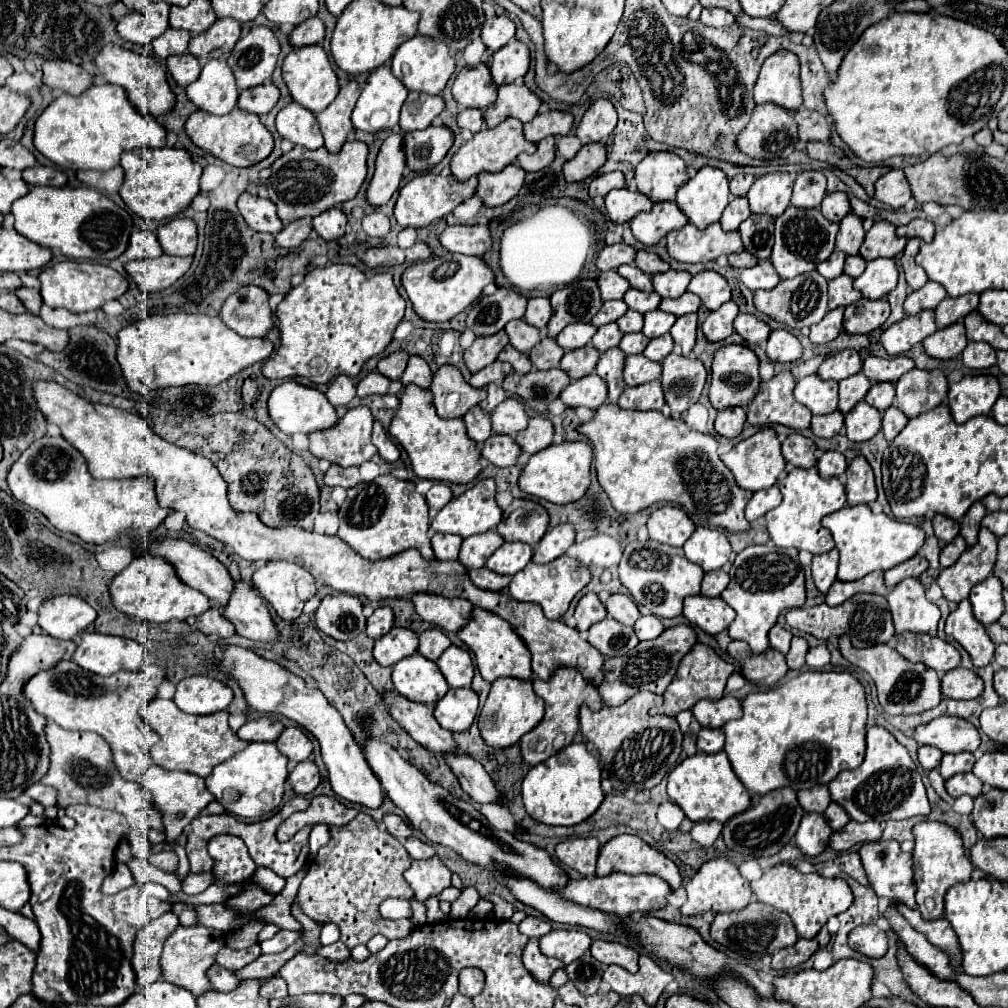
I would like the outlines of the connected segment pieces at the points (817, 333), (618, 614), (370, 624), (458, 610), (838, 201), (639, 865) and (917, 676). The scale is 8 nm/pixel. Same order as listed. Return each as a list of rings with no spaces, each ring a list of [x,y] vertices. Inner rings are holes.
[[[844,308],[830,310],[818,324],[810,328],[810,340],[814,344],[824,344],[834,340],[842,332],[842,314],[844,314]]]
[[[612,594],[608,600],[606,600],[606,610],[608,614],[618,620],[620,624],[628,624],[628,626],[634,626],[634,622],[640,618],[640,612],[638,612],[638,606],[636,602],[626,596],[626,594]]]
[[[382,606],[382,608],[376,608],[374,614],[368,618],[366,634],[376,640],[376,638],[382,638],[384,634],[388,634],[392,626],[394,626],[394,612],[388,606]]]
[[[412,594],[412,604],[422,620],[448,632],[460,630],[472,612],[472,604],[460,598],[444,598],[434,594]]]
[[[830,192],[824,196],[820,204],[820,212],[830,220],[830,222],[840,222],[848,212],[850,212],[850,202],[844,192]]]
[[[632,834],[614,836],[602,846],[596,876],[608,876],[612,872],[656,874],[664,878],[674,890],[680,886],[678,866],[662,852],[650,848],[642,838]]]
[[[840,636],[840,652],[842,656],[852,662],[854,666],[868,672],[878,688],[878,700],[886,714],[898,716],[898,714],[922,714],[926,710],[932,710],[942,700],[942,688],[940,678],[936,670],[924,666],[924,664],[912,664],[900,654],[896,654],[896,648],[890,644],[878,644],[864,650],[858,650],[850,644],[848,636]]]

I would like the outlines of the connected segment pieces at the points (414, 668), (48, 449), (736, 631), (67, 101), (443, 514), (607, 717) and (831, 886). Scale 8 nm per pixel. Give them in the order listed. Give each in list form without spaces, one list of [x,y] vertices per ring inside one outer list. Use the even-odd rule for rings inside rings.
[[[418,652],[394,664],[392,682],[398,694],[420,704],[436,704],[448,692],[448,682],[444,682],[436,662]]]
[[[44,436],[8,470],[8,488],[12,496],[32,510],[42,512],[52,526],[72,532],[90,544],[106,544],[120,540],[122,534],[150,534],[172,512],[160,508],[154,494],[154,482],[148,476],[128,480],[96,480],[88,474],[84,456],[62,436]]]
[[[752,544],[744,548],[732,564],[730,584],[720,596],[736,610],[736,618],[728,628],[730,638],[748,642],[754,654],[764,652],[768,648],[768,632],[776,624],[778,614],[790,610],[790,606],[800,608],[806,600],[804,570],[798,562],[798,552],[772,544]]]
[[[116,84],[92,86],[80,96],[60,94],[36,120],[34,146],[60,168],[110,170],[120,164],[120,154],[134,148],[164,148],[166,130],[154,116],[142,116]]]
[[[482,478],[476,480],[476,484],[466,490],[464,494],[460,494],[458,498],[452,498],[432,520],[430,528],[434,532],[442,532],[442,534],[458,534],[462,538],[474,536],[474,534],[482,534],[488,532],[492,528],[496,528],[502,520],[502,508],[496,504],[496,482],[492,478]]]
[[[638,692],[620,706],[604,706],[592,712],[588,706],[580,708],[580,732],[592,742],[600,754],[602,768],[610,778],[614,790],[646,790],[660,784],[660,780],[676,766],[682,752],[684,734],[670,716],[650,716],[648,710],[654,706],[652,692]]]
[[[780,864],[780,866],[766,870],[760,880],[750,882],[750,888],[758,902],[786,912],[792,918],[794,928],[800,938],[814,938],[818,934],[818,930],[828,922],[830,916],[836,916],[836,914],[848,910],[848,906],[852,904],[852,892],[850,892],[846,880],[824,878],[816,872],[802,874],[800,870],[796,870],[790,864]]]

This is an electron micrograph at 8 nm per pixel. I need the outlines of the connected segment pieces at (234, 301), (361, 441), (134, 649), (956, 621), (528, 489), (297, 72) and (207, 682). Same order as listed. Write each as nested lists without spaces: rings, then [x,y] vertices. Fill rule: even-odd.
[[[258,286],[240,288],[226,298],[220,310],[224,324],[240,336],[266,336],[274,326],[274,312],[268,304],[270,294]]]
[[[368,406],[350,408],[350,410],[346,410],[346,414],[342,418],[338,418],[338,422],[336,422],[336,426],[332,426],[332,430],[316,430],[316,432],[308,434],[310,452],[316,458],[324,458],[324,460],[344,466],[344,468],[360,466],[362,462],[370,460],[376,454],[376,448],[370,442],[372,424],[374,424],[374,416]]]
[[[86,632],[72,660],[98,676],[110,676],[118,670],[142,670],[144,646],[130,638]]]
[[[962,600],[956,610],[946,618],[946,636],[966,648],[976,666],[986,666],[994,656],[994,642],[988,638],[986,628],[974,618],[970,600]]]
[[[562,442],[552,444],[534,456],[530,456],[528,464],[522,468],[518,486],[522,492],[550,500],[554,504],[576,502],[584,496],[590,484],[590,462],[592,462],[592,448],[586,442]]]
[[[320,44],[306,46],[306,48],[294,48],[282,64],[282,78],[286,80],[286,86],[292,94],[292,98],[314,114],[328,108],[332,104],[332,100],[338,96],[338,90],[340,90],[338,76],[334,72],[332,64],[330,64],[328,54],[324,52],[324,48]]]
[[[188,676],[178,682],[174,702],[188,714],[212,714],[232,702],[232,690],[210,676]]]

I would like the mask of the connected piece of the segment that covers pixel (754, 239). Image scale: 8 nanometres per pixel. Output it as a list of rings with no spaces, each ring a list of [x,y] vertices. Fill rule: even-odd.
[[[752,214],[740,224],[744,250],[758,256],[760,260],[770,256],[774,244],[774,218],[768,214]]]

